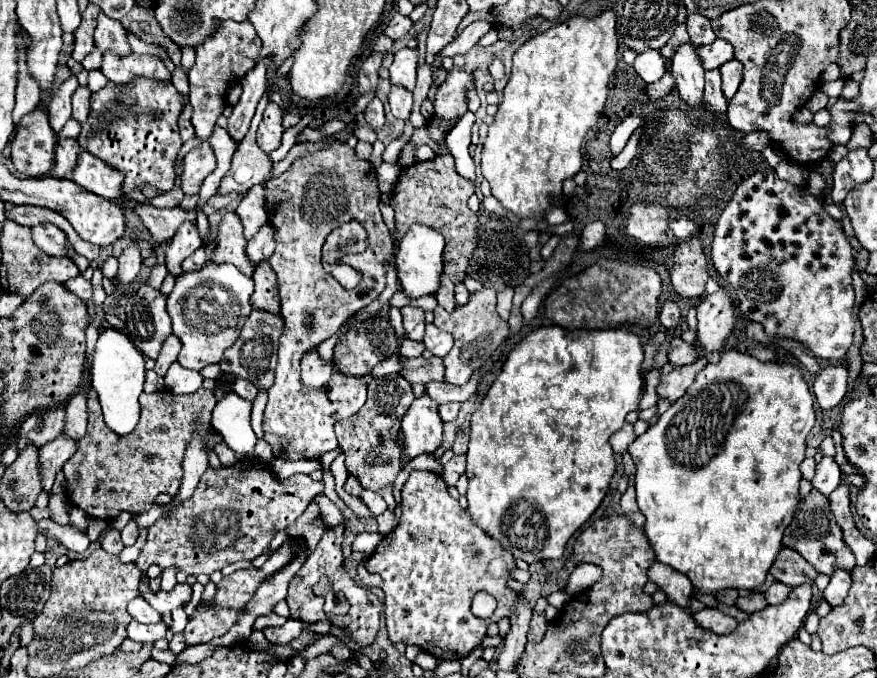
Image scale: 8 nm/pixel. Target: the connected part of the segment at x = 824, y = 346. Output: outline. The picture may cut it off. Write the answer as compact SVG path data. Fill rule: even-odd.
M771 167L747 177L723 209L711 245L711 261L717 275L731 287L739 311L763 325L769 335L803 343L815 357L841 361L853 343L853 255L843 225L823 207L823 197L811 195L807 183L793 185L779 179Z

